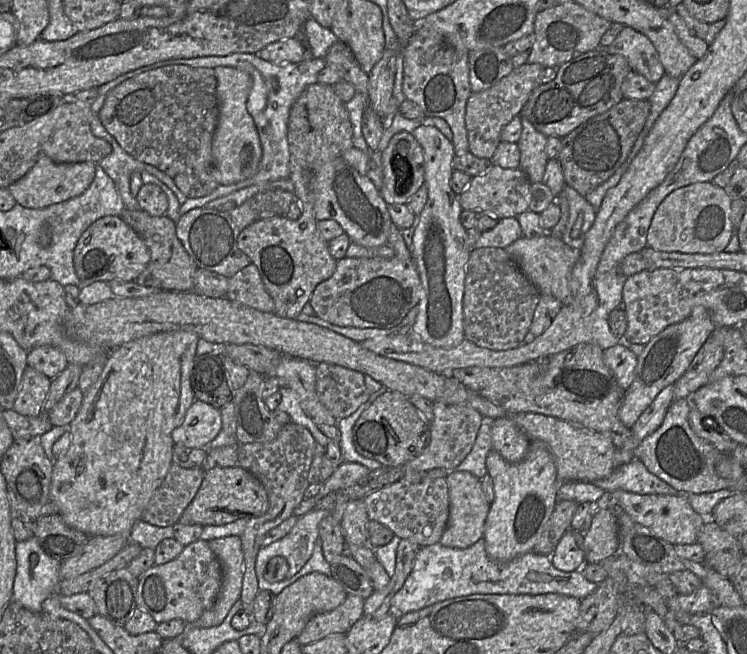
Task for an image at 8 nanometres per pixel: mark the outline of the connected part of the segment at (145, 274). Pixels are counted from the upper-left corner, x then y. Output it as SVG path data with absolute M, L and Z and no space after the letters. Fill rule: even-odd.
M125 208L120 217L139 235L151 254L147 267L135 281L139 285L161 290L193 291L194 272L198 267L177 236L176 222L168 216L152 216L142 209L130 210Z

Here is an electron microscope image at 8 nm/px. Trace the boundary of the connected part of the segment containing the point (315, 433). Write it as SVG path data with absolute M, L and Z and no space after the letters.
M288 386L280 387L278 392L281 394L281 402L277 410L286 412L290 416L291 422L307 428L316 442L326 447L330 439L320 431L319 427L305 412L297 393Z

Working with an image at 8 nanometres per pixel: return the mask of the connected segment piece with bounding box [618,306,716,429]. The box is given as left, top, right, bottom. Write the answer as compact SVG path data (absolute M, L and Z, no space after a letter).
M697 306L687 319L666 327L645 345L643 352L637 357L635 378L625 391L618 412L621 422L627 428L633 427L639 416L665 387L677 382L715 329L710 312L703 306Z

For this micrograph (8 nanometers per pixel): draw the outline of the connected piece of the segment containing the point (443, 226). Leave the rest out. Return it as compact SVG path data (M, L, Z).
M425 123L418 126L413 132L412 135L416 138L419 144L423 148L424 152L424 183L428 189L428 197L427 201L417 216L417 221L415 224L415 230L412 236L411 243L411 255L412 259L415 263L417 272L419 274L420 283L421 283L421 295L419 301L417 303L418 314L414 321L414 324L411 328L411 331L417 335L423 342L438 348L453 348L461 343L464 340L464 328L463 328L463 297L464 297L464 289L465 289L465 277L466 277L466 265L469 260L470 251L475 248L468 247L466 243L466 229L462 226L460 222L460 214L463 211L460 202L458 200L458 195L452 190L450 186L451 175L454 171L453 167L453 158L455 156L455 149L452 141L448 140L447 137L434 125Z

